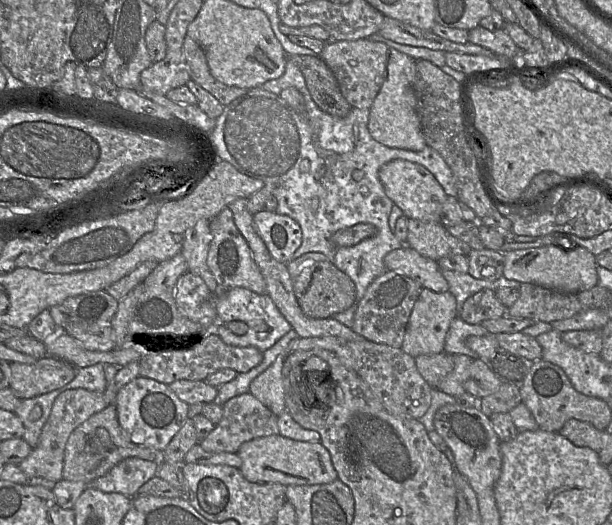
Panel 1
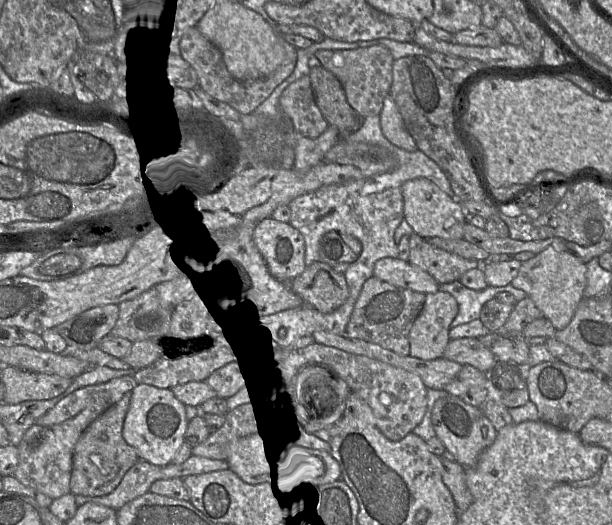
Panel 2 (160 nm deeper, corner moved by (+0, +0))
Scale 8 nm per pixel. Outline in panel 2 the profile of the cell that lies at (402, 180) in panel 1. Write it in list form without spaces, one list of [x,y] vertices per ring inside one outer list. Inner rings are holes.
[[[415,178],[403,183],[403,210],[404,219],[412,227],[414,233],[424,239],[440,237],[444,239],[463,238],[463,229],[466,224],[465,210],[460,201],[448,196],[435,183],[427,178]]]

